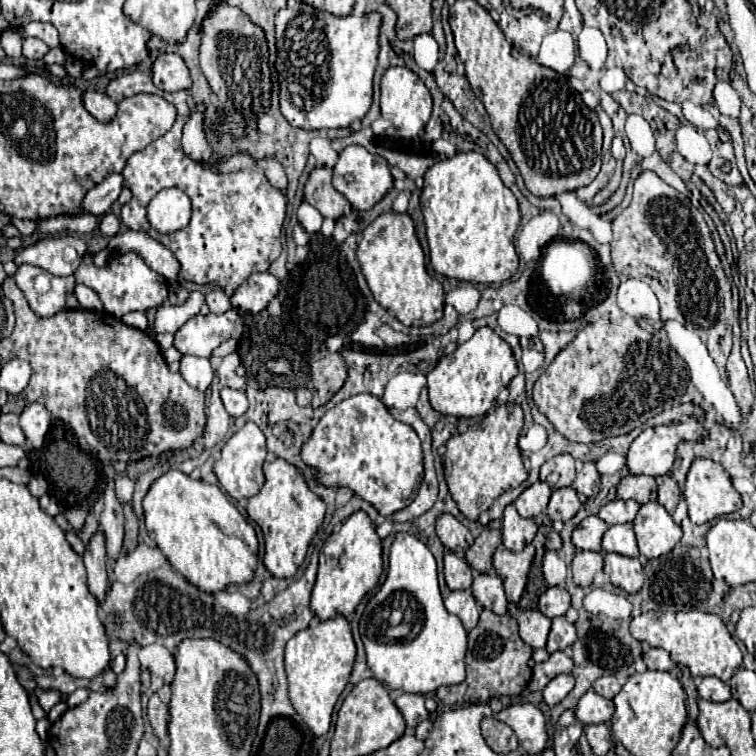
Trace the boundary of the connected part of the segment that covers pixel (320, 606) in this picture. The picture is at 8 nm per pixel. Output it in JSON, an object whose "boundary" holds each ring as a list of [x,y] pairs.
{"boundary":[[[364,512],[352,514],[346,522],[342,522],[336,532],[324,542],[320,550],[318,576],[310,598],[310,610],[318,620],[330,620],[338,614],[350,616],[364,594],[378,586],[382,574],[382,542],[376,536],[376,528]]]}

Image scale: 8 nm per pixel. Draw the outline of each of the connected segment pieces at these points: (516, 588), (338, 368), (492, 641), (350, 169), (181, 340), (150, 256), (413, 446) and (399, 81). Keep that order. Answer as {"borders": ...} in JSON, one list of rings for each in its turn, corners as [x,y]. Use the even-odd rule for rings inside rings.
{"borders":[[[[532,544],[526,546],[522,552],[508,552],[504,548],[498,548],[494,552],[494,558],[492,558],[494,572],[502,578],[506,598],[510,604],[516,604],[526,588],[526,580],[528,580],[534,555],[535,547]]],[[[324,352],[322,356],[314,358],[310,374],[314,386],[312,408],[318,408],[324,406],[344,386],[348,378],[348,368],[338,352]]],[[[490,610],[480,614],[478,626],[468,634],[468,652],[466,652],[466,680],[456,686],[442,686],[436,690],[436,698],[444,706],[466,706],[474,702],[490,702],[494,696],[512,698],[518,696],[530,682],[530,666],[528,660],[532,656],[532,648],[522,642],[518,636],[516,620],[506,614],[498,616]]],[[[346,146],[340,152],[340,158],[334,166],[332,184],[352,204],[354,210],[370,210],[392,188],[392,176],[390,176],[390,170],[384,158],[370,154],[362,146]],[[348,174],[352,176],[352,180],[346,178]]],[[[230,308],[222,316],[194,316],[174,334],[174,346],[182,354],[210,358],[212,350],[228,338],[242,336],[242,316]]],[[[128,230],[124,234],[116,234],[108,246],[112,252],[138,254],[152,270],[160,272],[170,284],[174,284],[178,278],[180,266],[178,266],[178,260],[174,258],[174,254],[142,230]]],[[[356,394],[328,410],[302,444],[302,460],[312,468],[320,486],[346,486],[382,516],[406,508],[412,494],[418,492],[424,474],[420,438],[410,426],[394,420],[382,400],[372,394]]],[[[396,66],[388,68],[380,82],[380,112],[386,122],[390,122],[390,132],[386,132],[390,138],[402,138],[412,140],[420,134],[420,130],[428,124],[430,112],[432,112],[432,98],[424,82],[410,72],[408,68]]]]}

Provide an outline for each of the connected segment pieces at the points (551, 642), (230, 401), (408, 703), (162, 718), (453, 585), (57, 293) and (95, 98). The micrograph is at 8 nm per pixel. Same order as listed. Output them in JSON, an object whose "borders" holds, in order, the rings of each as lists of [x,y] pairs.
{"borders":[[[[564,616],[554,618],[550,634],[548,634],[548,642],[546,642],[548,654],[552,654],[556,650],[564,650],[564,648],[572,646],[574,642],[576,642],[576,628],[574,628],[574,624],[570,624]]],[[[222,388],[222,402],[224,402],[224,408],[226,412],[232,416],[232,418],[240,418],[242,414],[246,414],[248,410],[248,400],[246,400],[246,394],[242,390],[232,390],[232,388]]],[[[402,694],[396,698],[394,704],[402,712],[408,728],[416,728],[420,722],[428,720],[428,712],[424,708],[424,696],[422,694]]],[[[152,694],[148,700],[148,720],[160,740],[166,734],[166,714],[168,714],[168,706],[160,700],[158,694]]],[[[446,552],[444,578],[450,590],[468,590],[472,586],[472,568],[466,564],[466,560],[458,558],[452,552]]],[[[20,266],[16,284],[38,316],[54,316],[66,308],[66,296],[75,288],[73,275],[58,277],[36,266]]],[[[86,90],[82,100],[84,100],[86,110],[94,118],[98,118],[98,122],[110,122],[110,120],[114,120],[114,116],[116,116],[116,102],[112,102],[106,94],[94,92],[94,90]]]]}

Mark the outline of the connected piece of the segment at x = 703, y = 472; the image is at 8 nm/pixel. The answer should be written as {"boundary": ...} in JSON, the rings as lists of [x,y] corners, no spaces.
{"boundary":[[[694,458],[684,484],[684,498],[688,502],[688,514],[694,524],[704,524],[718,516],[732,514],[742,506],[740,494],[734,490],[728,472],[710,458]]]}

